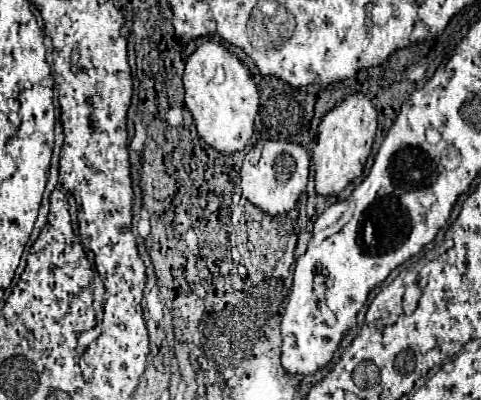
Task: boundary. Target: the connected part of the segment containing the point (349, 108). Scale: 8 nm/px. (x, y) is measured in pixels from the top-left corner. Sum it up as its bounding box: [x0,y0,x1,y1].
[312,92,378,196]

